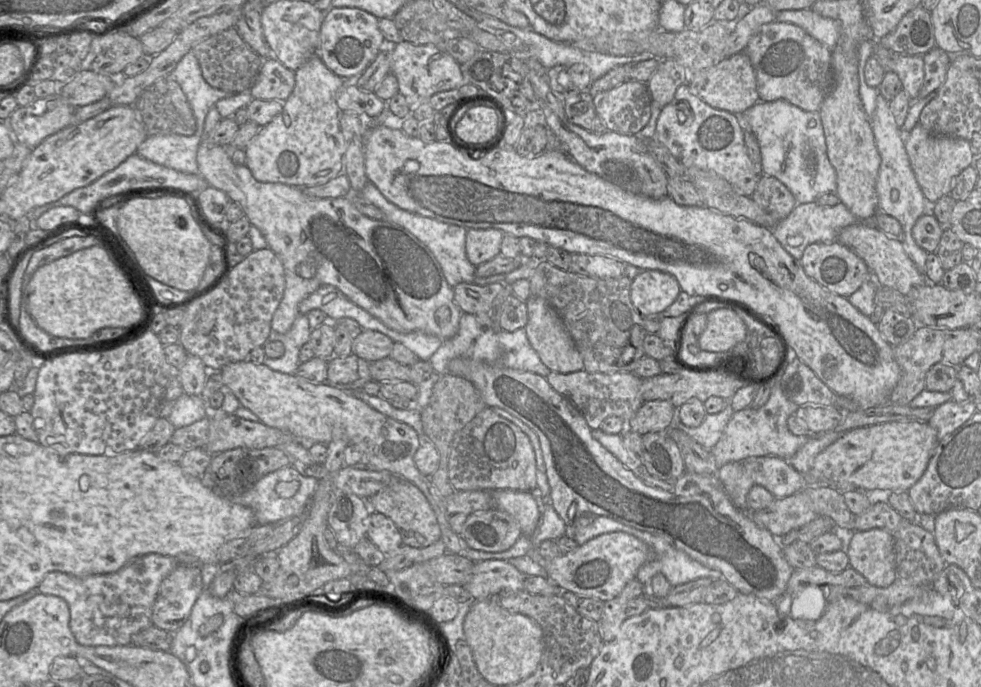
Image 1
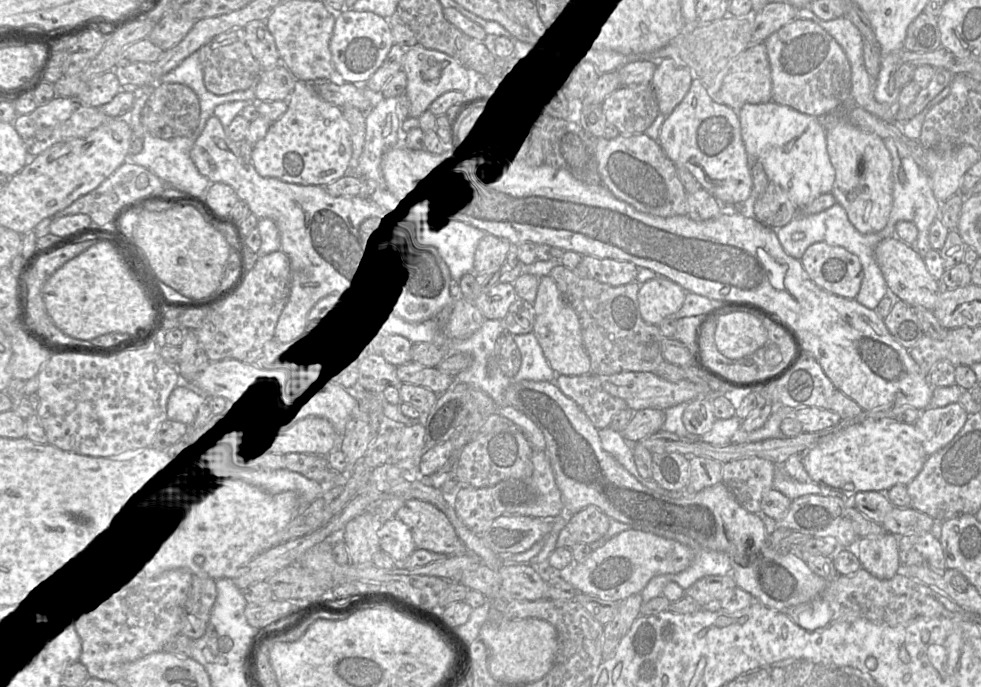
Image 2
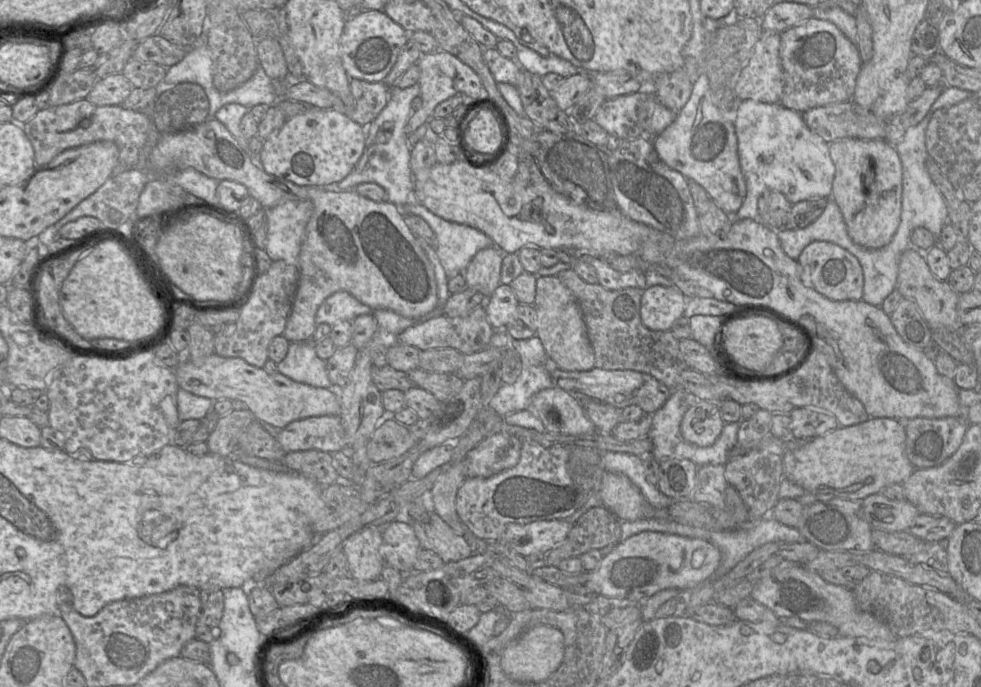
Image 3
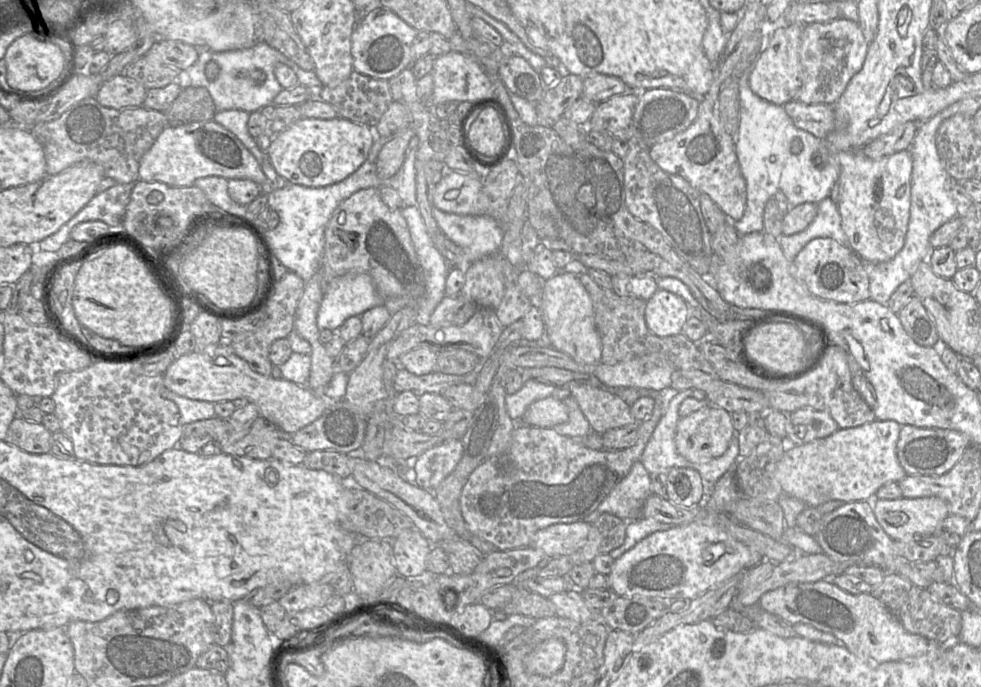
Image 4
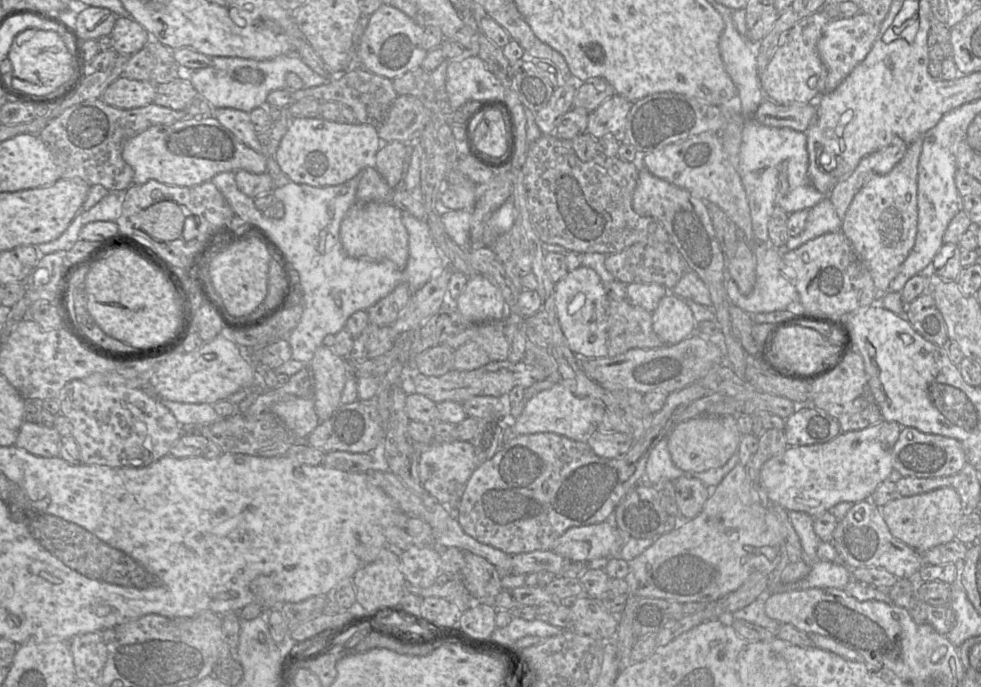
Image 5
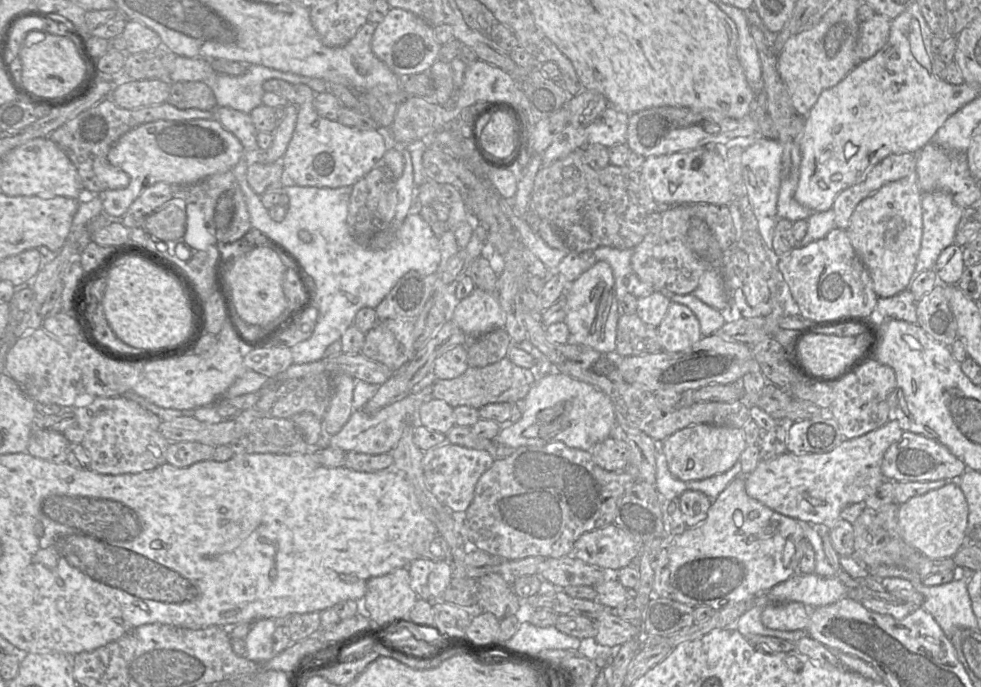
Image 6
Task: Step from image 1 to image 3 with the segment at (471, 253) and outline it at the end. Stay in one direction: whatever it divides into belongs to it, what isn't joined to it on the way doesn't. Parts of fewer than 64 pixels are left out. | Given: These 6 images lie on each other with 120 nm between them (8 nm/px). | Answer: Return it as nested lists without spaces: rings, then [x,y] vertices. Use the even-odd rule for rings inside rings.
[[[495,245],[478,251],[464,271],[466,286],[489,298],[501,284],[503,255]]]

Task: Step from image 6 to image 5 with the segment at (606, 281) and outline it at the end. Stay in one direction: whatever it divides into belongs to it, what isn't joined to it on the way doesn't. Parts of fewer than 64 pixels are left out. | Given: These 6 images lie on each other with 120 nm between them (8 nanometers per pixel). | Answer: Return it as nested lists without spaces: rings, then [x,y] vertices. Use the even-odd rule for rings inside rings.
[[[585,266],[570,271],[555,283],[557,317],[571,351],[580,358],[608,356],[607,306],[608,296],[603,281],[593,269]]]

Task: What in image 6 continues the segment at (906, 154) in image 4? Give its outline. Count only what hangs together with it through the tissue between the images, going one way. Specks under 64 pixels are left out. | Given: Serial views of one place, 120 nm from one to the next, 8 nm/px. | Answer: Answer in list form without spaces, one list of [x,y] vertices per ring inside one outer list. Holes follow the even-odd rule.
[[[916,171],[864,198],[853,211],[846,229],[851,245],[868,270],[880,298],[894,296],[909,287],[921,246],[923,219],[921,190]]]

